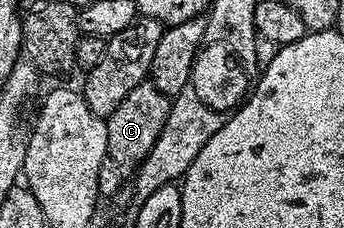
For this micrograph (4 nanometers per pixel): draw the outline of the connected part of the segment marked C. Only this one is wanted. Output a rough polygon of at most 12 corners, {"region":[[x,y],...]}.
{"region":[[149,80],[107,119],[100,195],[149,156],[171,98]]}

